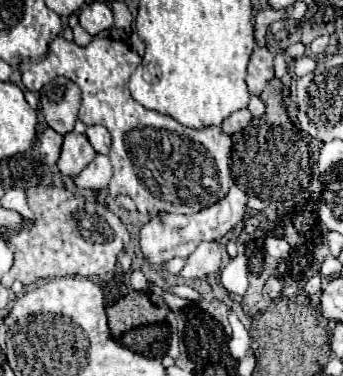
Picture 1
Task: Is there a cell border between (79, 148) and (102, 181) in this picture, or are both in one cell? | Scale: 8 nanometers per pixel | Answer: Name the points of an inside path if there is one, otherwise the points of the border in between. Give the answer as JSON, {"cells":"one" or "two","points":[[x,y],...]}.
{"cells":"two","points":[[74,179],[94,160],[97,153]]}

